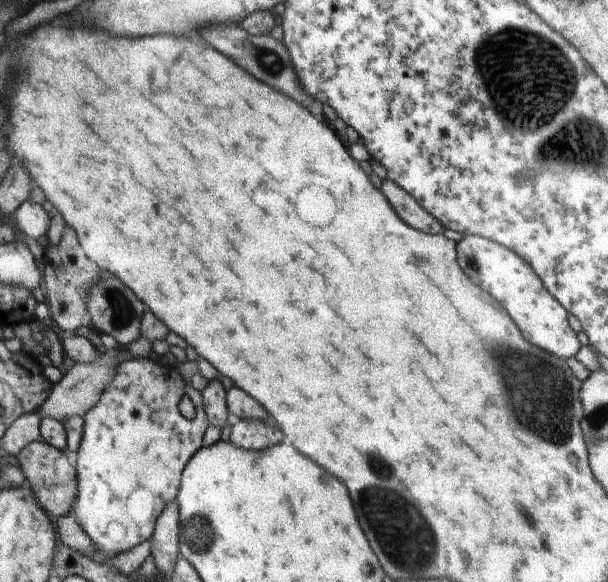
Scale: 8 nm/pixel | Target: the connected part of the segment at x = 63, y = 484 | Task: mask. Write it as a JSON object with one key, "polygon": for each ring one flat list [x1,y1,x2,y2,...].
{"polygon":[[42,440,32,442,17,457,39,503,54,516,62,517,71,514,72,502,76,498,79,484,79,473,75,465,68,460,67,451,60,450,48,444,48,441]]}

